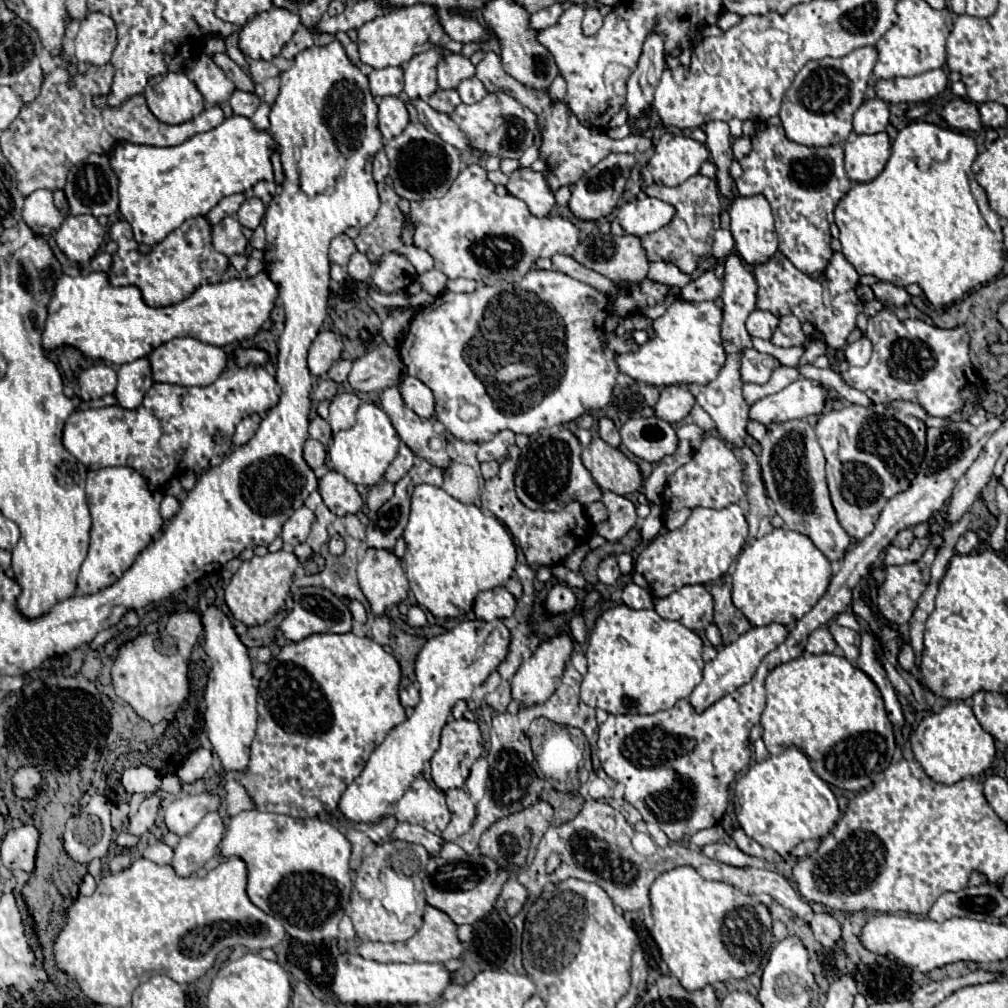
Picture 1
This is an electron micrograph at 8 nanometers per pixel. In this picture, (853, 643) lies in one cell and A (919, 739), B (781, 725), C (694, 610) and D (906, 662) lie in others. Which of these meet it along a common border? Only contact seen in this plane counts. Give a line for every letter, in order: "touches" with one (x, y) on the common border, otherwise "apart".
A: apart
B: touches (846, 658)
C: apart
D: apart

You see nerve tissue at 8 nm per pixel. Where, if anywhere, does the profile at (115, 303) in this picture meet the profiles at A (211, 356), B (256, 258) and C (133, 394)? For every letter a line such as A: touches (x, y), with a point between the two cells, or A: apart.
A: touches (183, 336)
B: touches (255, 274)
C: touches (131, 361)

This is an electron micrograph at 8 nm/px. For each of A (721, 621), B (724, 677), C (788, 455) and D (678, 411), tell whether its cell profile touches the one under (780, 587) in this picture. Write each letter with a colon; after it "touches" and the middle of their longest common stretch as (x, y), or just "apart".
A: touches (737, 607)
B: touches (772, 623)
C: touches (811, 541)
D: apart

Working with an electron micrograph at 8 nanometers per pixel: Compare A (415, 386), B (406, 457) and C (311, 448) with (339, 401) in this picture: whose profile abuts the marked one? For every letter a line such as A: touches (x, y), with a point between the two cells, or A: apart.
A: apart
B: apart
C: apart

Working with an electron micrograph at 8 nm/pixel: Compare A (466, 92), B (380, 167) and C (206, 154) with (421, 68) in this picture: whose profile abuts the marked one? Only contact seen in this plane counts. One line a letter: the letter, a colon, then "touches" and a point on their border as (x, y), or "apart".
A: apart
B: apart
C: apart

